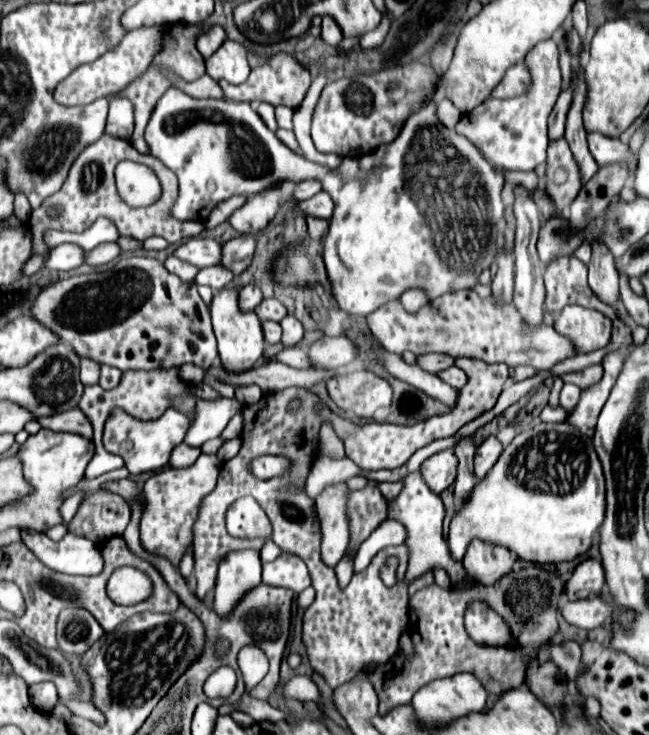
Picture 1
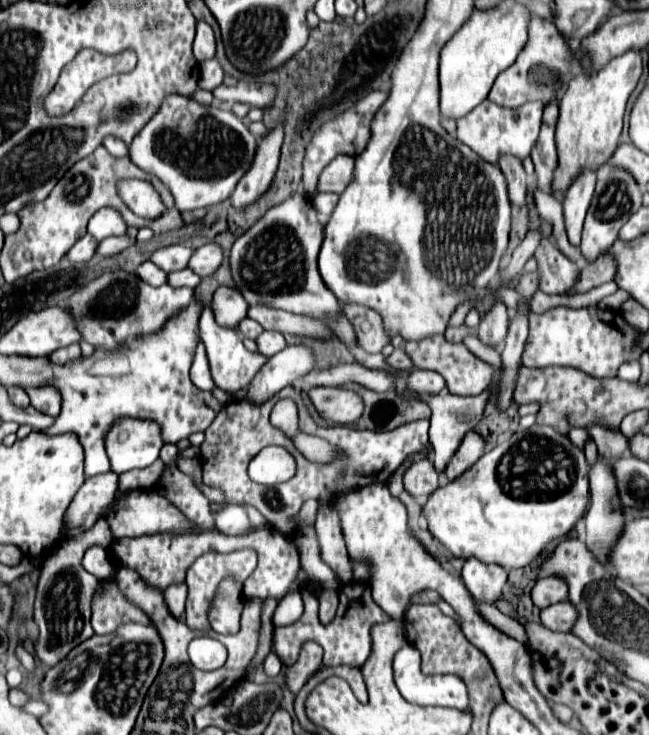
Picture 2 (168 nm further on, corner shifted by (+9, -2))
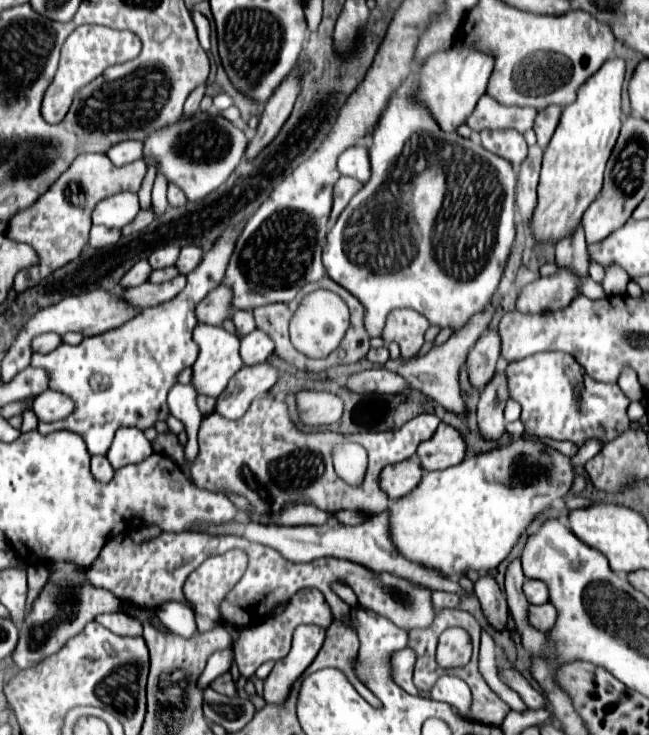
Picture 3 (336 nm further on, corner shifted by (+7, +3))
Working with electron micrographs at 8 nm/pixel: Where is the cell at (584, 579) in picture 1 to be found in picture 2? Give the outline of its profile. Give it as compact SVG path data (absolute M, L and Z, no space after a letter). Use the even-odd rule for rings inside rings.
M547 575L547 577L541 577L535 587L533 587L533 603L537 607L549 607L553 603L559 603L559 601L565 601L569 595L569 589L567 589L567 581L559 575Z

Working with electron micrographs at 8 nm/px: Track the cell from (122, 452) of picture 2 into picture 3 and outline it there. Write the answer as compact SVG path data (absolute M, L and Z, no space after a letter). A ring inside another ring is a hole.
M119 428L115 432L115 438L113 438L113 444L107 452L107 458L109 458L111 466L117 470L127 464L137 464L151 454L153 454L151 442L145 438L145 434L141 430Z

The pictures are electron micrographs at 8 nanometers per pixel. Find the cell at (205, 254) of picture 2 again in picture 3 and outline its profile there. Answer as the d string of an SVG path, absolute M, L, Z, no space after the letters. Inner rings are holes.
M183 246L179 252L179 258L175 262L175 268L181 270L181 274L189 274L201 260L203 250L197 246Z

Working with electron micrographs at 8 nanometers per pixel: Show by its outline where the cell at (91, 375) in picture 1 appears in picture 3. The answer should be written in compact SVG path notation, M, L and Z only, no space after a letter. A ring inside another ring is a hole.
M47 332L33 338L33 352L51 352L61 344L61 336Z

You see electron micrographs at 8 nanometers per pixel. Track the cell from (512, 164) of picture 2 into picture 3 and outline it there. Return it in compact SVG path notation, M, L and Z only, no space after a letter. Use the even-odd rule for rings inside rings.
M481 130L481 144L485 150L507 158L515 170L519 170L521 162L525 160L527 154L527 144L523 134L517 130Z

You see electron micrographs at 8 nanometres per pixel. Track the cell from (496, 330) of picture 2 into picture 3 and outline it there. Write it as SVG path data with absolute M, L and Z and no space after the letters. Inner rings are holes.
M485 332L473 346L473 350L467 354L467 374L469 382L475 390L483 390L493 374L495 364L499 360L501 350L501 338L497 332Z

